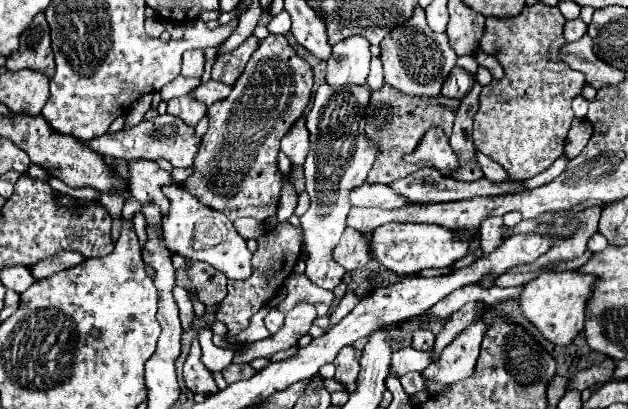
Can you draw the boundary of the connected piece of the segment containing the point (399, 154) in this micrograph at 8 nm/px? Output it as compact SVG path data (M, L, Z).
M389 84L371 92L371 100L367 104L365 120L367 120L367 138L377 144L377 160L367 176L369 184L391 184L419 168L431 168L431 164L403 164L403 156L415 150L415 144L423 138L427 128L443 128L447 136L451 136L455 110L459 108L459 100L451 100L445 96L409 96L403 94Z

